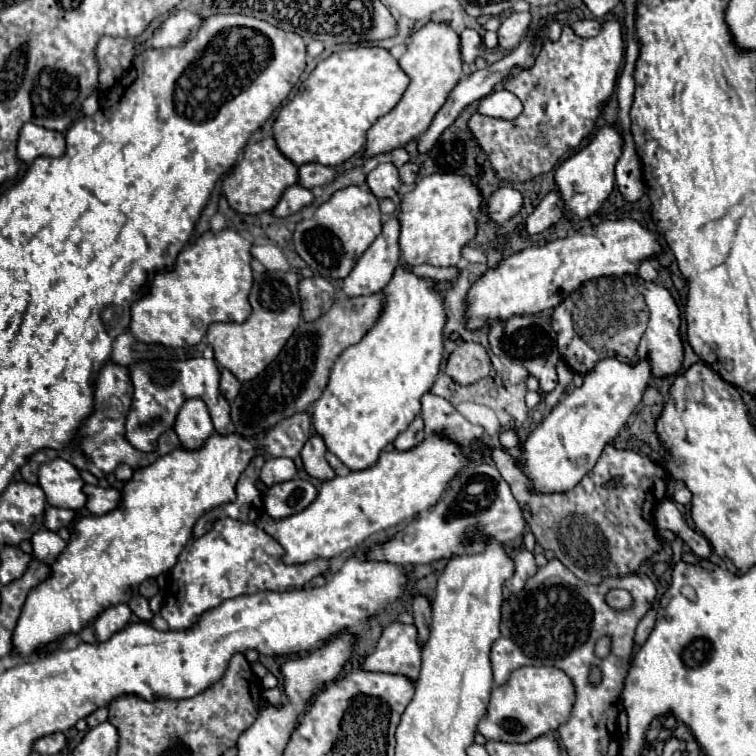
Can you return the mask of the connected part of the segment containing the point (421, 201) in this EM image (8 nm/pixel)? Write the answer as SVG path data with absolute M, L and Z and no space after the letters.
M433 173L419 179L413 191L399 201L397 219L401 223L399 247L407 265L429 263L435 267L453 267L461 259L461 247L475 237L481 195L469 177L455 173Z

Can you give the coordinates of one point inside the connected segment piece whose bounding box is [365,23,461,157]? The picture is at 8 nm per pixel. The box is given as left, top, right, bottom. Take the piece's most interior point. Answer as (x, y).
(432, 60)

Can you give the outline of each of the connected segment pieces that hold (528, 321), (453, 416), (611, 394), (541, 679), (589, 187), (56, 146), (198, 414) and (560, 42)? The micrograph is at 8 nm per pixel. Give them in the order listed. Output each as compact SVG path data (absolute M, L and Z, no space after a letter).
M529 315L529 317L511 317L507 321L497 321L491 323L489 327L489 343L491 351L499 355L501 359L511 359L521 363L529 375L539 379L541 391L551 393L557 387L557 363L561 361L561 355L557 353L557 333L553 331L551 323L545 321L539 315Z
M425 393L421 397L421 417L425 421L425 429L433 433L449 433L463 447L469 447L471 441L479 441L485 437L483 427L469 423L447 399L437 397L433 393Z
M617 357L601 359L595 369L585 375L583 387L575 387L565 395L521 445L519 465L525 469L533 493L565 493L573 489L585 473L593 469L603 447L623 429L625 421L639 405L649 377L651 367L647 361L629 365Z
M519 667L509 675L505 685L493 687L485 717L481 717L477 731L493 741L529 743L547 731L555 731L569 719L575 689L571 679L557 667Z
M605 125L601 127L591 143L563 161L559 169L555 171L557 189L563 195L565 201L565 213L577 213L579 219L585 219L593 215L601 203L611 195L615 185L615 163L623 153L623 131L617 125Z
M25 123L17 141L17 157L31 163L35 157L59 157L65 151L65 137L59 131L45 129L35 123Z
M185 401L175 421L175 433L179 435L185 449L201 447L203 441L215 433L209 409L205 409L205 401Z
M605 21L603 29L595 37L577 37L569 25L563 25L563 33L557 41L551 41L549 37L543 37L541 51L535 59L535 65L531 69L523 69L517 75L505 79L505 89L517 95L523 103L523 113L515 117L513 121L507 119L491 119L481 113L473 113L469 119L469 129L479 141L481 149L487 153L493 171L499 179L519 183L529 181L541 173L549 173L561 157L565 157L569 151L577 149L581 141L591 133L603 103L615 89L617 73L623 63L623 33L621 25L617 21Z

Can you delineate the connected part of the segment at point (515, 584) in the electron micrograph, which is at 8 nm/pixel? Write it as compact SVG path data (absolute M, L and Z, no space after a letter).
M521 549L515 557L515 573L511 579L505 581L505 587L511 591L511 593L517 593L519 589L523 589L525 581L537 571L537 563L535 563L535 555L529 551L529 549Z

